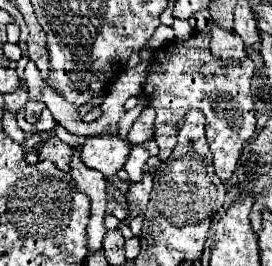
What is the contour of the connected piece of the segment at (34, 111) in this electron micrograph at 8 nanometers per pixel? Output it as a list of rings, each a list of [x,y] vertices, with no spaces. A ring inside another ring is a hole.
[[[29,101],[27,105],[25,105],[25,117],[27,117],[27,121],[29,123],[35,123],[37,119],[39,119],[39,115],[41,115],[41,111],[45,109],[45,105],[41,105],[41,103],[37,103],[37,101]]]

